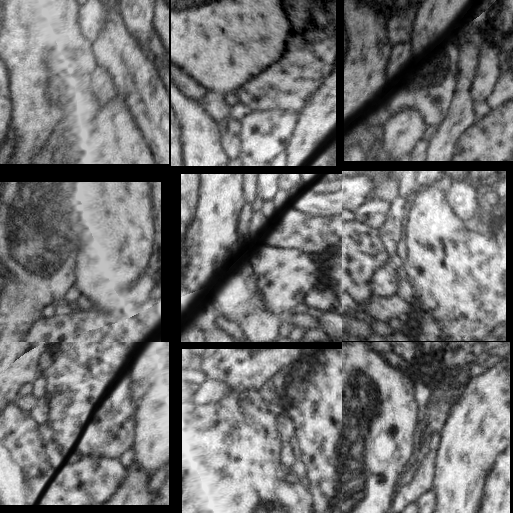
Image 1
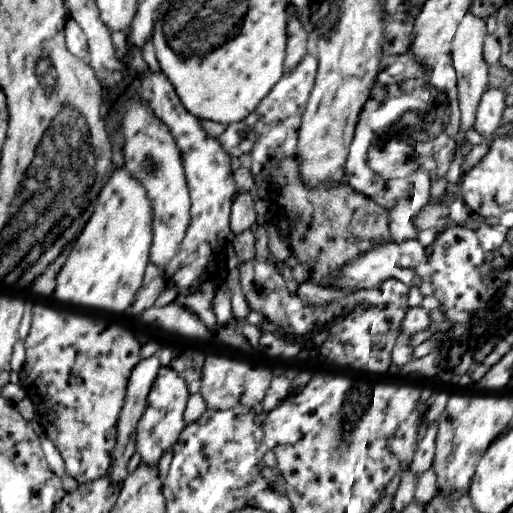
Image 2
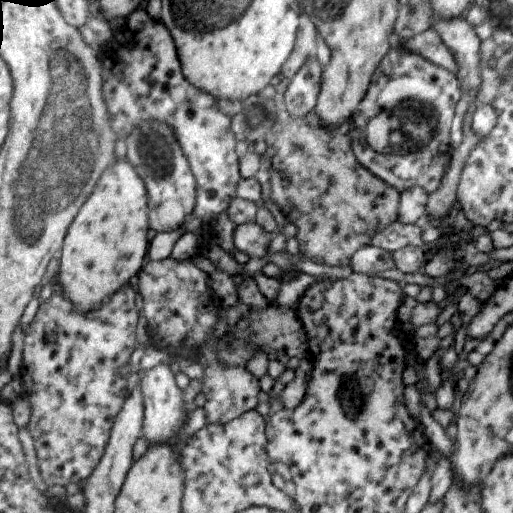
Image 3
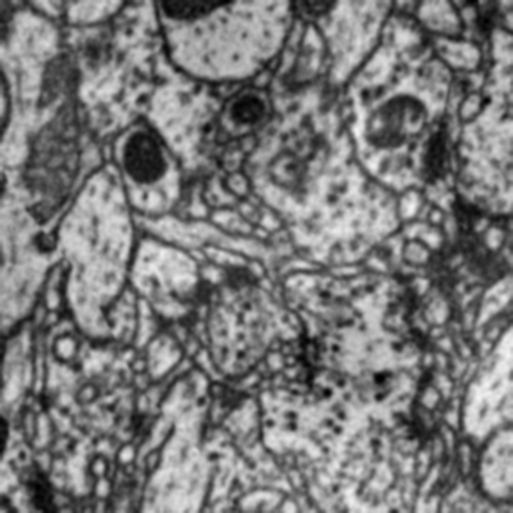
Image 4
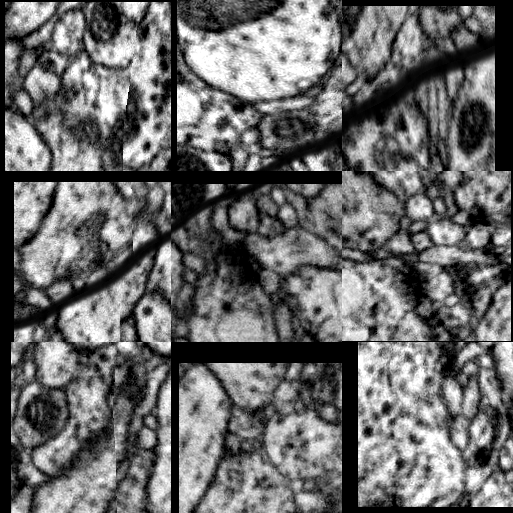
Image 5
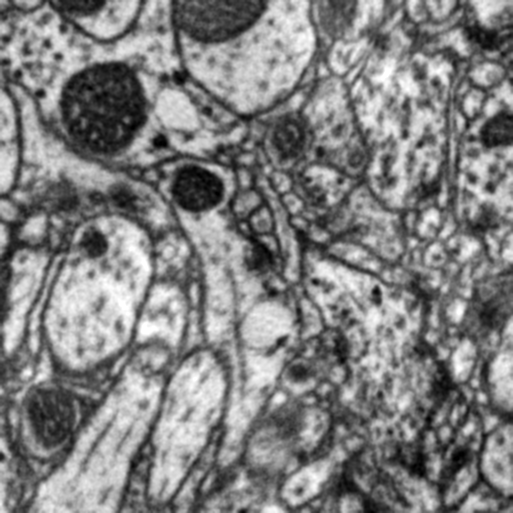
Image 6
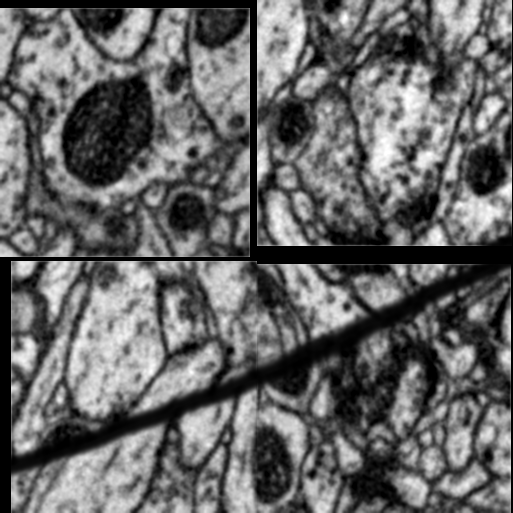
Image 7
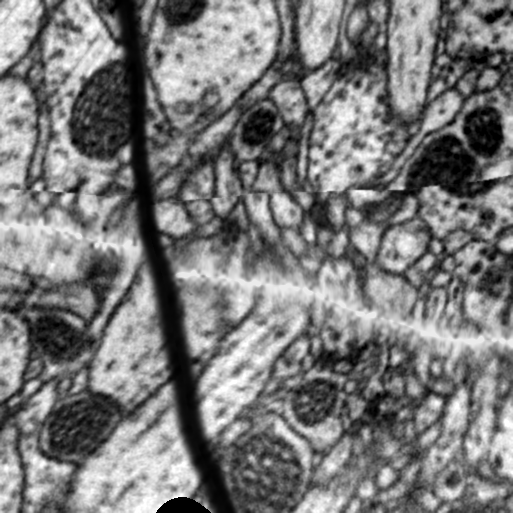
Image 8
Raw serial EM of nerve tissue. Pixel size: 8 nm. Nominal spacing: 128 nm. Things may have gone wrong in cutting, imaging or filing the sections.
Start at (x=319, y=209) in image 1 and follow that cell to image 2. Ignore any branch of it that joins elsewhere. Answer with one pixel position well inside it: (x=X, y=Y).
(x=368, y=271)

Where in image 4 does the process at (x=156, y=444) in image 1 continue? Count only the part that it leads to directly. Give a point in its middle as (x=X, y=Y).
(x=163, y=354)

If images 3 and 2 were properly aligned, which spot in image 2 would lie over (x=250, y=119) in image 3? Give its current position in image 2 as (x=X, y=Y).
(x=243, y=141)

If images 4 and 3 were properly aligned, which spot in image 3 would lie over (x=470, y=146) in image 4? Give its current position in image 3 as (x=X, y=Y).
(x=475, y=162)

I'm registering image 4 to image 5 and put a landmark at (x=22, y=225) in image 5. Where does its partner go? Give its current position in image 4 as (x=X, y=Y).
(x=0, y=185)

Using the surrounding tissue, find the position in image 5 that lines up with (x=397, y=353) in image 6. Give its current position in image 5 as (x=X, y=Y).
(x=385, y=330)

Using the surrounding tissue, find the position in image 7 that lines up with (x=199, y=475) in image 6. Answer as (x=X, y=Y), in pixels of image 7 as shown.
(x=218, y=467)

